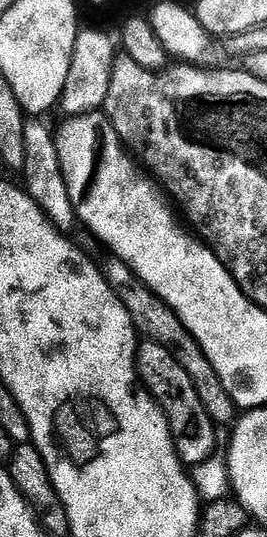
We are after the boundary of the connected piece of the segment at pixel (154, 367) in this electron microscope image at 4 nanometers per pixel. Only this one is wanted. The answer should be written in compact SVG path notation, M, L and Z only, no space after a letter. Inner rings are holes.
M145 340L140 343L137 351L137 372L140 381L144 383L150 394L157 390L152 396L160 404L161 411L165 413L165 419L169 421L169 431L173 437L177 455L186 467L194 468L207 461L218 449L219 430L211 420L211 416L207 416L207 408L203 408L203 400L199 400L199 392L195 392L195 384L191 376L181 374L181 370L173 374L174 361L175 356L171 356L167 348L157 350L157 354L153 354L153 342ZM181 382L189 386L189 394L169 394L169 390L165 390L165 386L181 386Z

